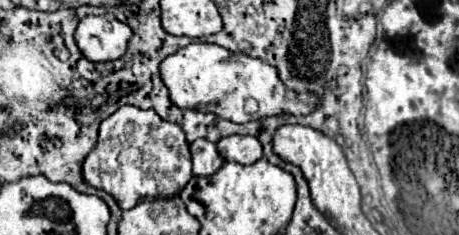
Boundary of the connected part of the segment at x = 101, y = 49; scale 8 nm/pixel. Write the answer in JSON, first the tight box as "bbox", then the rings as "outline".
{"bbox":[75,16,133,62],"outline":[[[85,16],[75,30],[75,42],[91,62],[107,62],[125,54],[131,34],[133,30],[113,16]]]}

